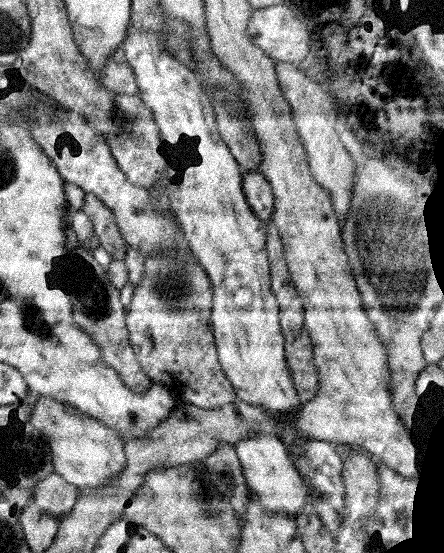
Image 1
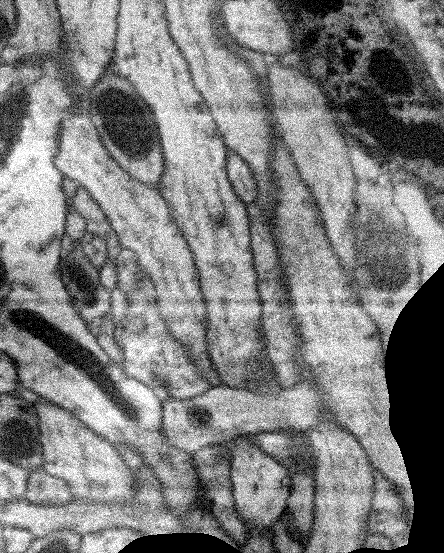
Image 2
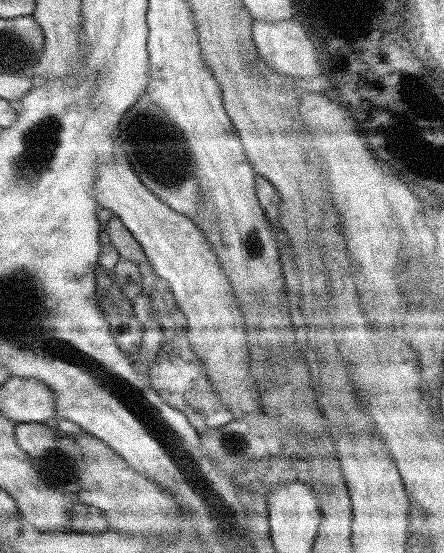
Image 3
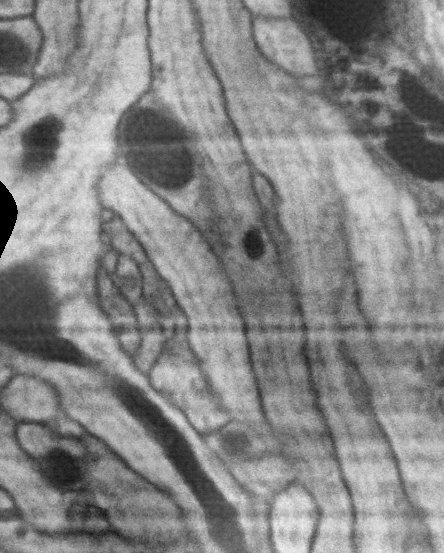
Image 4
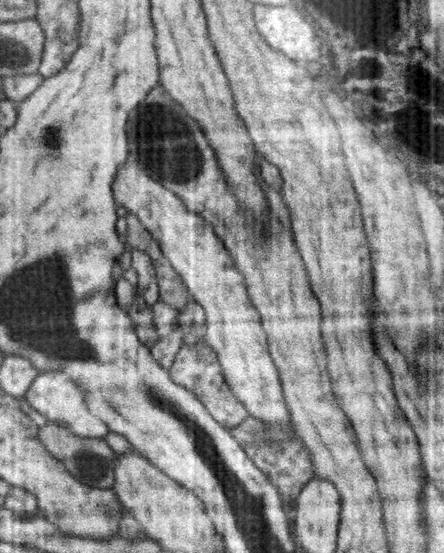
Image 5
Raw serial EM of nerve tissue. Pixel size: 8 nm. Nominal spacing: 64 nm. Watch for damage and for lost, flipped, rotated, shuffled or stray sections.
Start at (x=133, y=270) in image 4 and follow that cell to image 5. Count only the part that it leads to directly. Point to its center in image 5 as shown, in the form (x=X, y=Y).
(x=147, y=288)

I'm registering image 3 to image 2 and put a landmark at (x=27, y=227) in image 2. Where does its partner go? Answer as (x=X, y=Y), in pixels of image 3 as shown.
(x=59, y=256)

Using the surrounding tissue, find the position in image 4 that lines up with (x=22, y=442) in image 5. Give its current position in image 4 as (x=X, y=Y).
(x=0, y=439)

